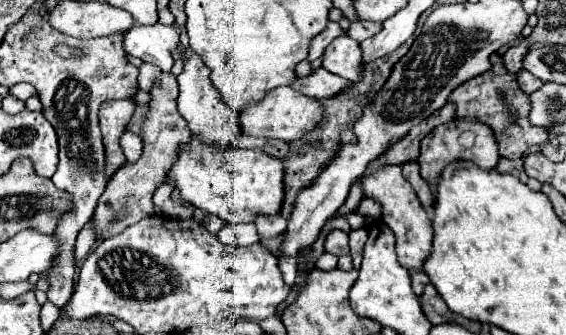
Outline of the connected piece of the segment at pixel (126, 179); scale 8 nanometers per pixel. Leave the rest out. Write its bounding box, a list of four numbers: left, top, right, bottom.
[92,73,192,239]

